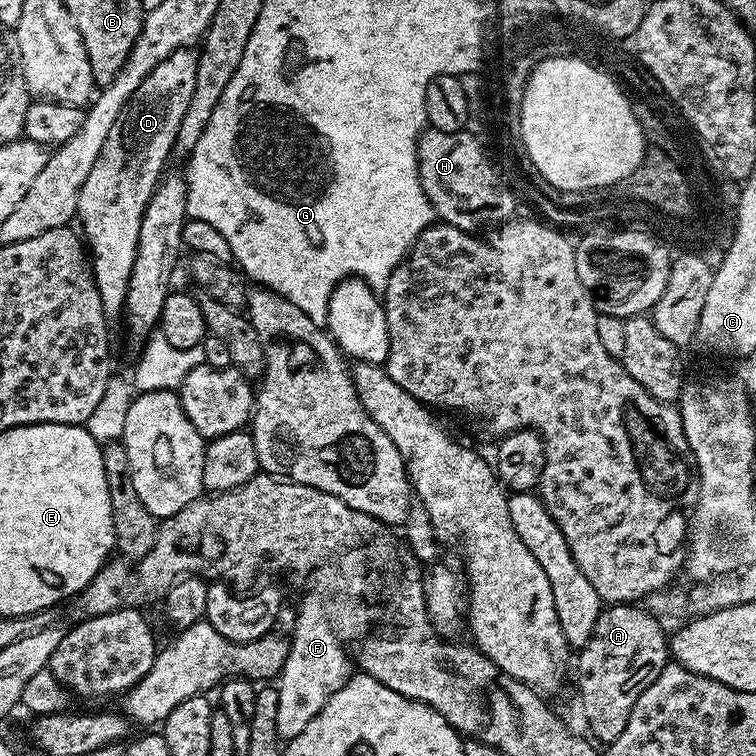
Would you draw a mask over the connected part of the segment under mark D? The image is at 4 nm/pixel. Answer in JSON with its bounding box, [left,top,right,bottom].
[76,46,198,318]

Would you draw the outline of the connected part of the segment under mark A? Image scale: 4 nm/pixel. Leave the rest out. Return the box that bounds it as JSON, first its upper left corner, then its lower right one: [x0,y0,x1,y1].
[574,604,670,746]

